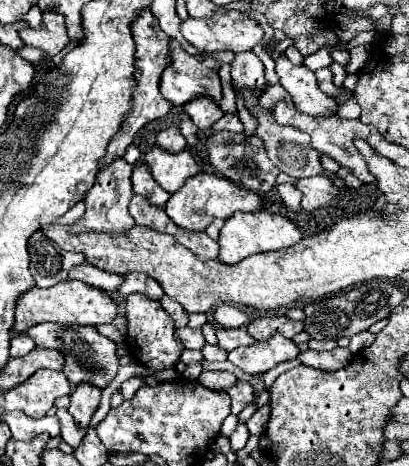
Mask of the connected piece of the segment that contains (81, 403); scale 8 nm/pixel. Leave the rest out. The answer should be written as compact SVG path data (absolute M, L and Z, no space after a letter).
M78 383L76 385L76 389L70 395L68 413L74 417L78 427L86 429L90 425L90 419L92 419L94 411L98 409L100 395L102 395L100 387L92 387L90 383Z

